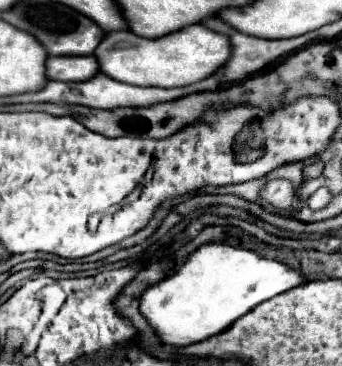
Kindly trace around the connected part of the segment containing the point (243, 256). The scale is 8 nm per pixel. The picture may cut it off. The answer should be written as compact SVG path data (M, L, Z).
M206 243L194 251L174 275L146 289L140 311L164 343L186 347L226 331L230 323L252 311L258 303L298 283L304 283L302 275L294 275L294 271L282 267L278 261L268 261L246 249Z

